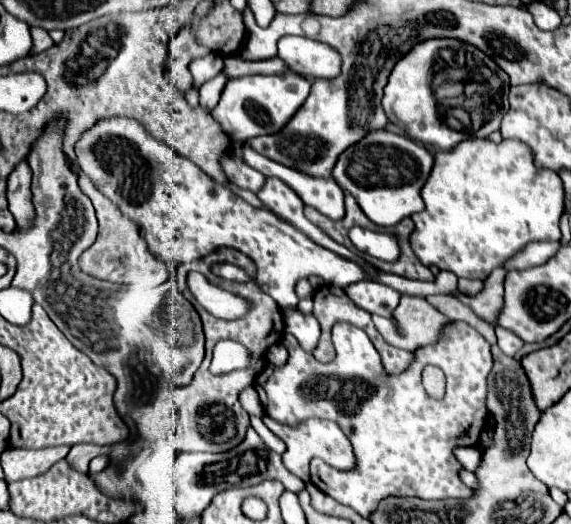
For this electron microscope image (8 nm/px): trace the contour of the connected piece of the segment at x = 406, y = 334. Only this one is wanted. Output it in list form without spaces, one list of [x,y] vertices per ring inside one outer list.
[[[405,297],[395,309],[393,319],[373,315],[373,323],[383,339],[395,347],[415,351],[429,341],[435,341],[441,327],[449,323],[433,305],[419,297]]]

